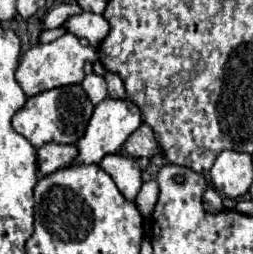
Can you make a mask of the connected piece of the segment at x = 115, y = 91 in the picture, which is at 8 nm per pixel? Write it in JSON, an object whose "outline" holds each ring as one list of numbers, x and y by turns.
{"outline":[[106,72,104,78,108,82,108,96,122,100,126,96,126,90,124,90,124,84,122,84,120,76,118,74,112,74,112,72]]}

